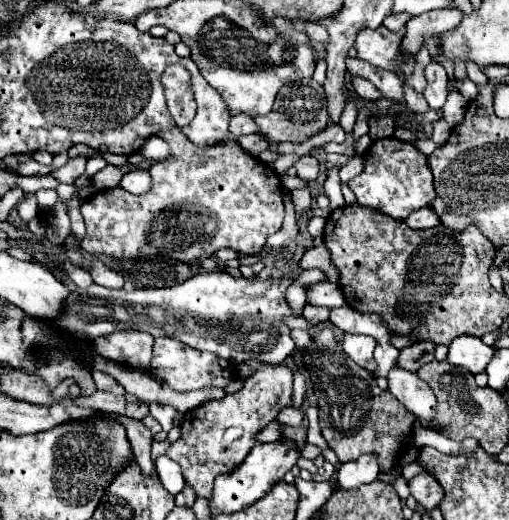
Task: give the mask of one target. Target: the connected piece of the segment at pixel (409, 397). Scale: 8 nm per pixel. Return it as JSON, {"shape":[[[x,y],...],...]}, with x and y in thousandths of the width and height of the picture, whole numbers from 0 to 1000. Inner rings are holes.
{"shape":[[[778,706],[770,717],[762,717],[762,744],[778,767],[821,802],[829,821],[849,821],[849,806],[861,790],[861,771],[837,733],[829,733],[817,717],[802,717],[798,710]]]}

